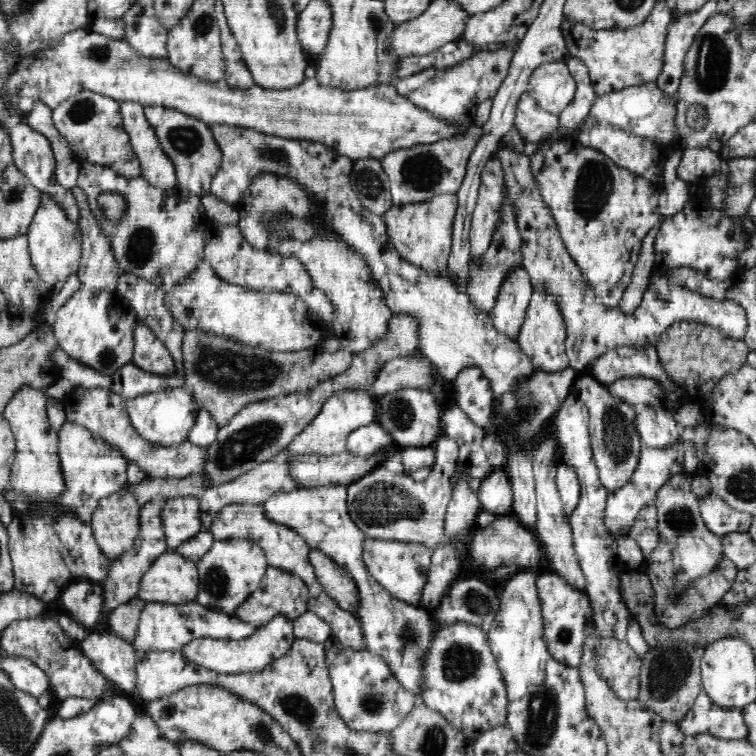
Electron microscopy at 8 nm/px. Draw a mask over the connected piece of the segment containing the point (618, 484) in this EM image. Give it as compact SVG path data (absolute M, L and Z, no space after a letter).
M580 378L574 383L576 393L580 394L580 399L589 411L589 436L602 485L608 492L618 490L630 482L641 459L641 434L637 430L636 412L634 408L628 406L626 401L608 392L608 388L602 386L596 379Z

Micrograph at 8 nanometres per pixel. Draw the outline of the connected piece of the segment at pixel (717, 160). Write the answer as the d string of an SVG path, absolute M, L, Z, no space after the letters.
M682 147L682 158L677 166L678 177L689 184L698 179L709 178L717 172L725 170L726 163L718 152L700 147L697 150L688 150Z

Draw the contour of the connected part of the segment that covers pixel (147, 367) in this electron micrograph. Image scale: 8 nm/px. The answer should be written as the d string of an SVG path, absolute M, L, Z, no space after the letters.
M140 321L132 322L132 336L134 336L135 367L157 375L175 374L174 358L166 349L165 344L149 327L146 327L146 324Z

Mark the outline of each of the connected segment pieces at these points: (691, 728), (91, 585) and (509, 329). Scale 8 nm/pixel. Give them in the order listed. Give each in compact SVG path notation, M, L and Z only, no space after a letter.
M704 691L677 725L685 736L709 734L724 740L742 740L748 734L742 708L716 707Z
M71 581L58 596L62 600L61 612L87 630L94 629L103 607L102 593L101 582Z
M523 267L517 268L505 279L492 311L491 324L495 331L514 341L519 338L533 292L530 275Z

